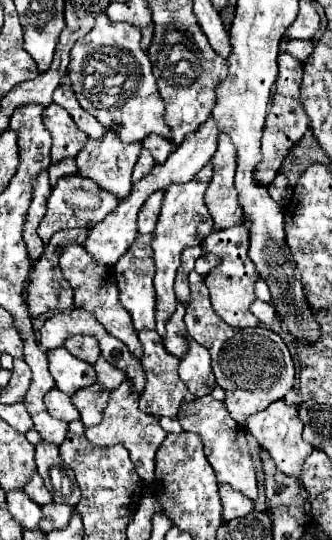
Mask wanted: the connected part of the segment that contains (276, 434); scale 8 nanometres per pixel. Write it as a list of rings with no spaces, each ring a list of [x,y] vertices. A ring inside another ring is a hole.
[[[283,399],[271,403],[265,411],[261,411],[249,419],[249,431],[259,441],[265,439],[265,443],[259,443],[259,445],[271,453],[279,471],[283,471],[285,475],[295,475],[297,479],[301,479],[299,477],[301,467],[303,467],[307,455],[311,455],[313,447],[311,447],[311,443],[303,441],[303,421],[299,419],[297,405],[287,405]]]

